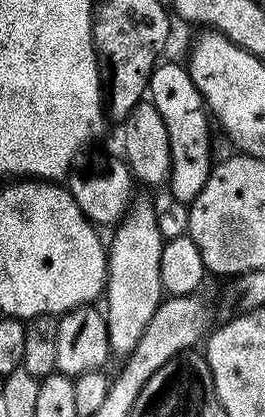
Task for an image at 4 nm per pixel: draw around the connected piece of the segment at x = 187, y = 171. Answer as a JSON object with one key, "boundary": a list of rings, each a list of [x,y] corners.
{"boundary":[[[158,63],[154,68],[147,96],[153,101],[155,110],[159,110],[159,115],[167,126],[167,138],[171,138],[171,170],[167,188],[173,191],[175,199],[191,202],[199,194],[199,190],[203,190],[209,171],[215,163],[213,140],[209,137],[211,113],[205,107],[203,94],[199,94],[199,86],[195,86],[188,67],[184,63],[165,63]]]}

